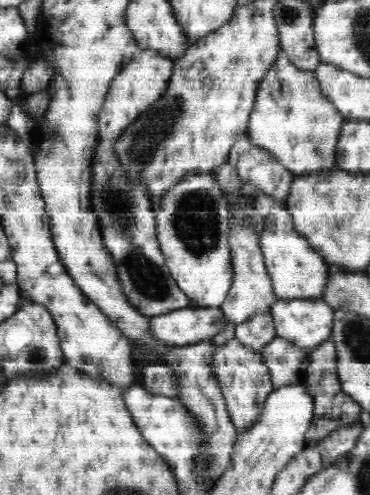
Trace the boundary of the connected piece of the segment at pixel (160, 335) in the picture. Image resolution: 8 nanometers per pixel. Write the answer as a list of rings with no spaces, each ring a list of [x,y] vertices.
[[[182,308],[167,311],[164,315],[150,318],[149,335],[157,343],[168,343],[168,345],[197,344],[198,342],[212,342],[213,337],[220,331],[228,320],[221,308]]]

